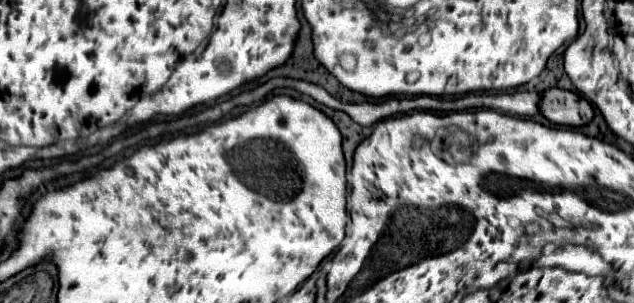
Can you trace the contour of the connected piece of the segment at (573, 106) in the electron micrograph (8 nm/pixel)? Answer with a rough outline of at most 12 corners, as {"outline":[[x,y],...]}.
{"outline":[[570,90],[542,94],[540,114],[554,124],[586,126],[592,104]]}

